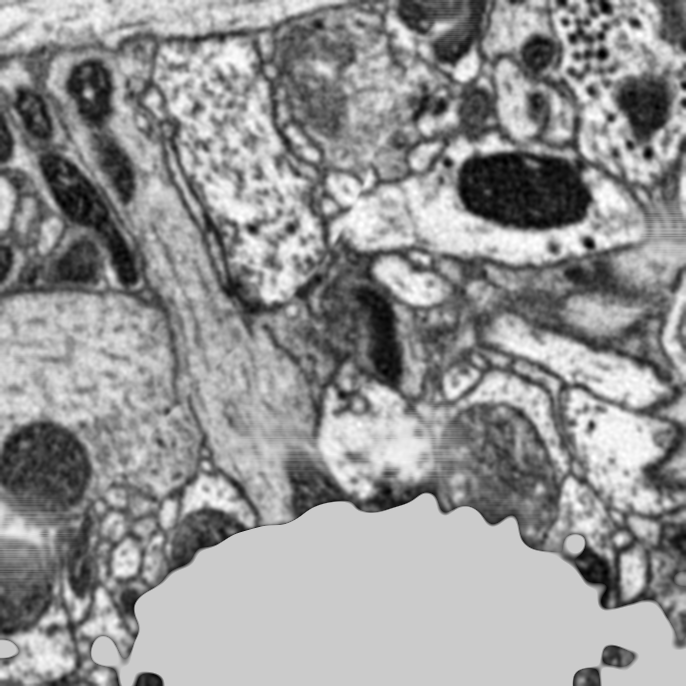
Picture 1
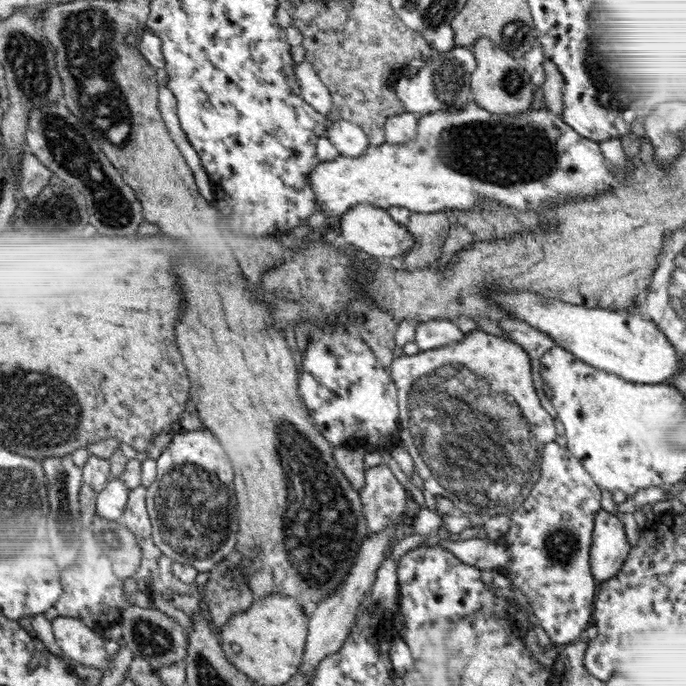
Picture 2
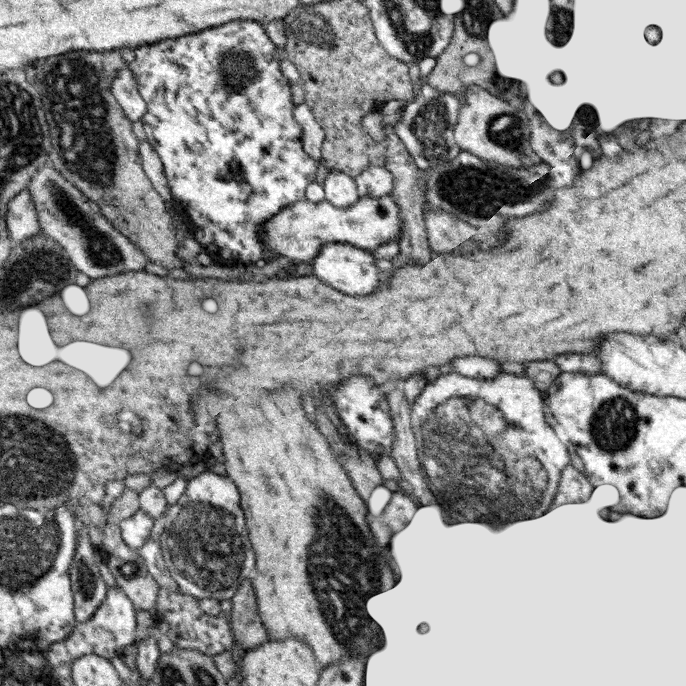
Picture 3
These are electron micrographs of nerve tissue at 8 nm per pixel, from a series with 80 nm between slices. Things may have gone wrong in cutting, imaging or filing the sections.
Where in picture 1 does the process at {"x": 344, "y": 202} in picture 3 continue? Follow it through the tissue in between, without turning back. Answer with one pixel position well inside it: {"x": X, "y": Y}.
{"x": 351, "y": 192}

